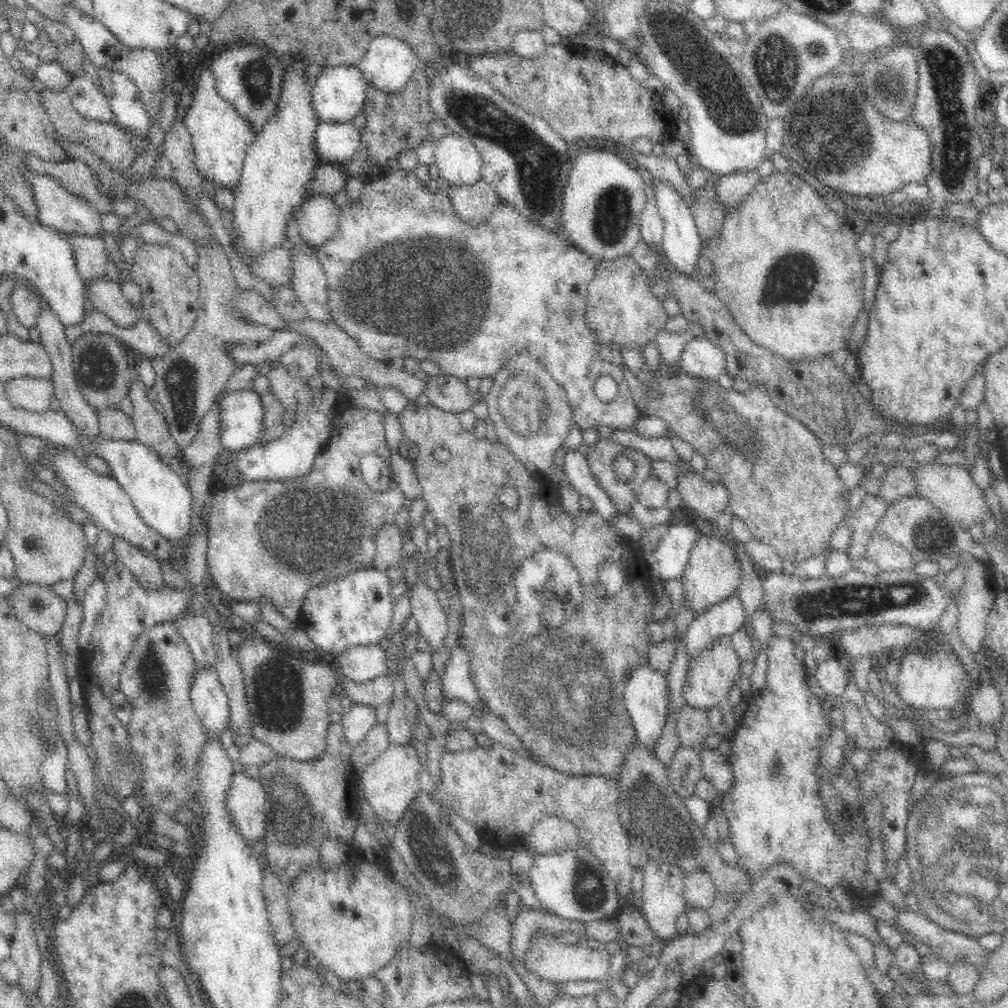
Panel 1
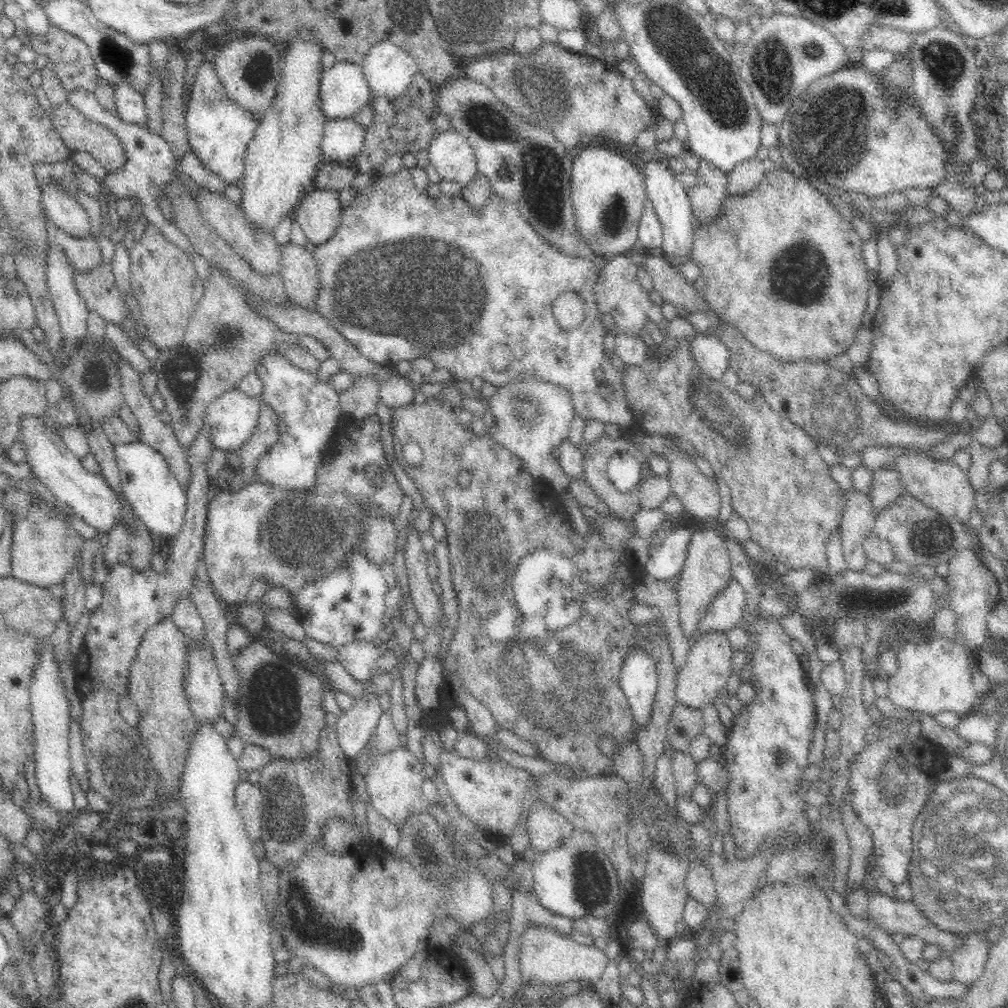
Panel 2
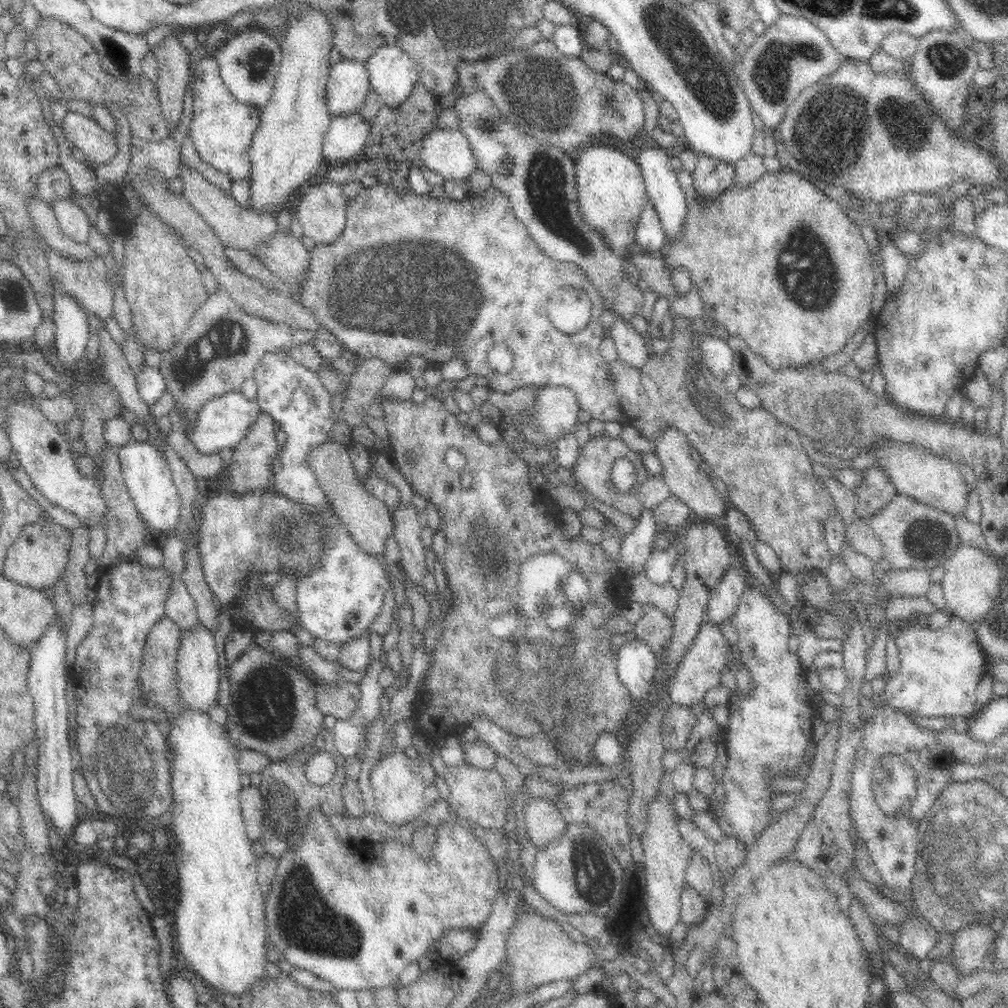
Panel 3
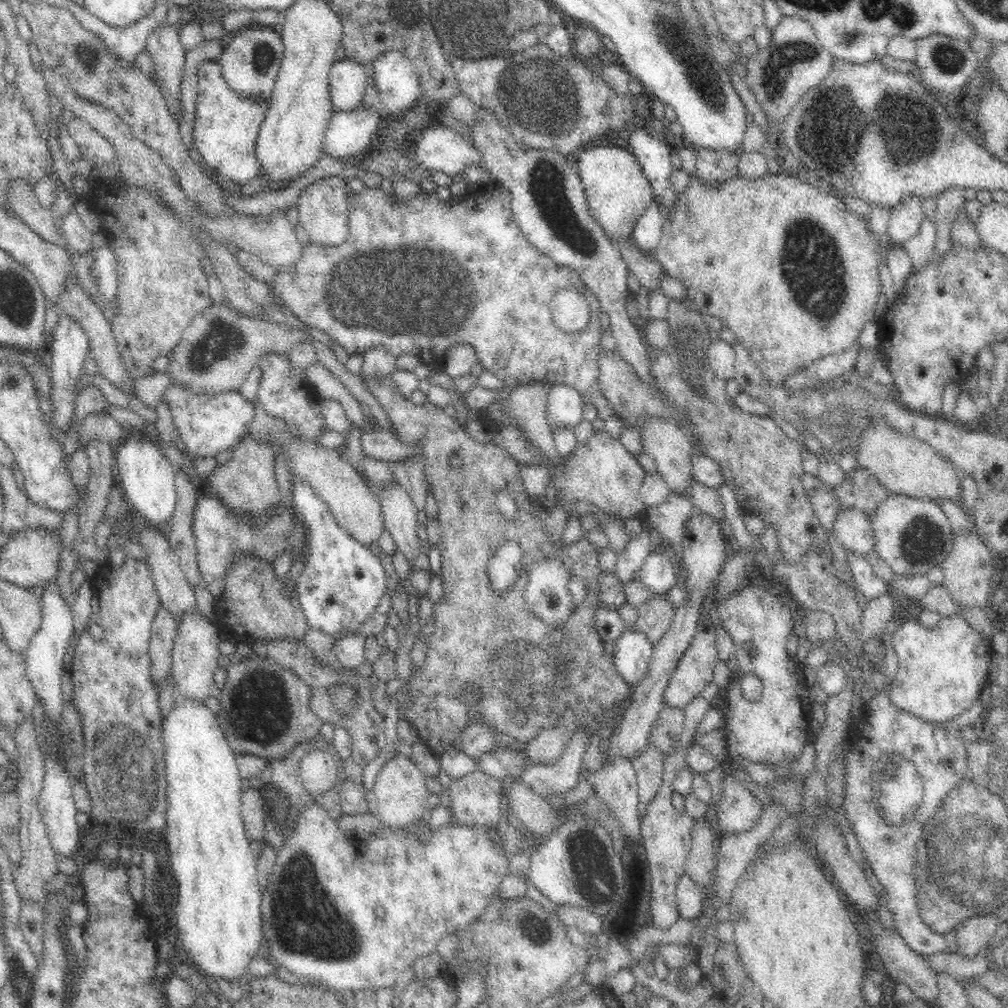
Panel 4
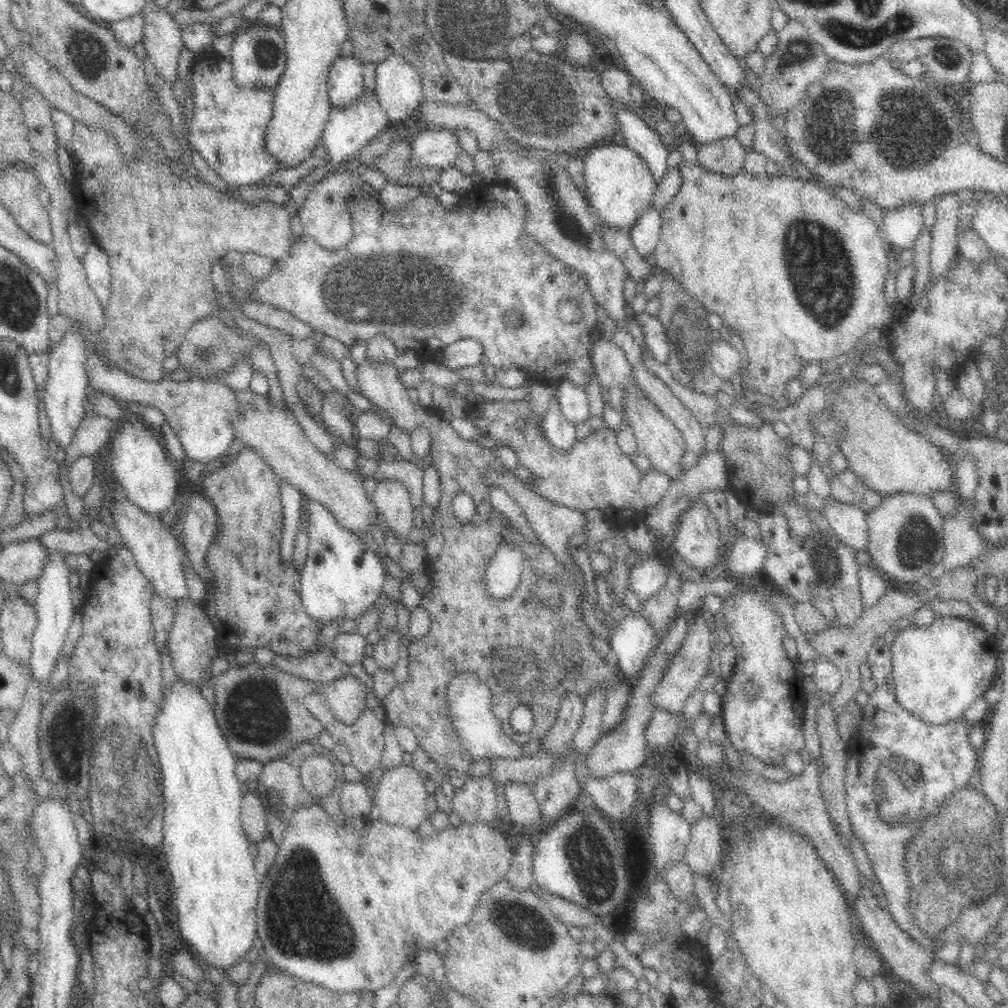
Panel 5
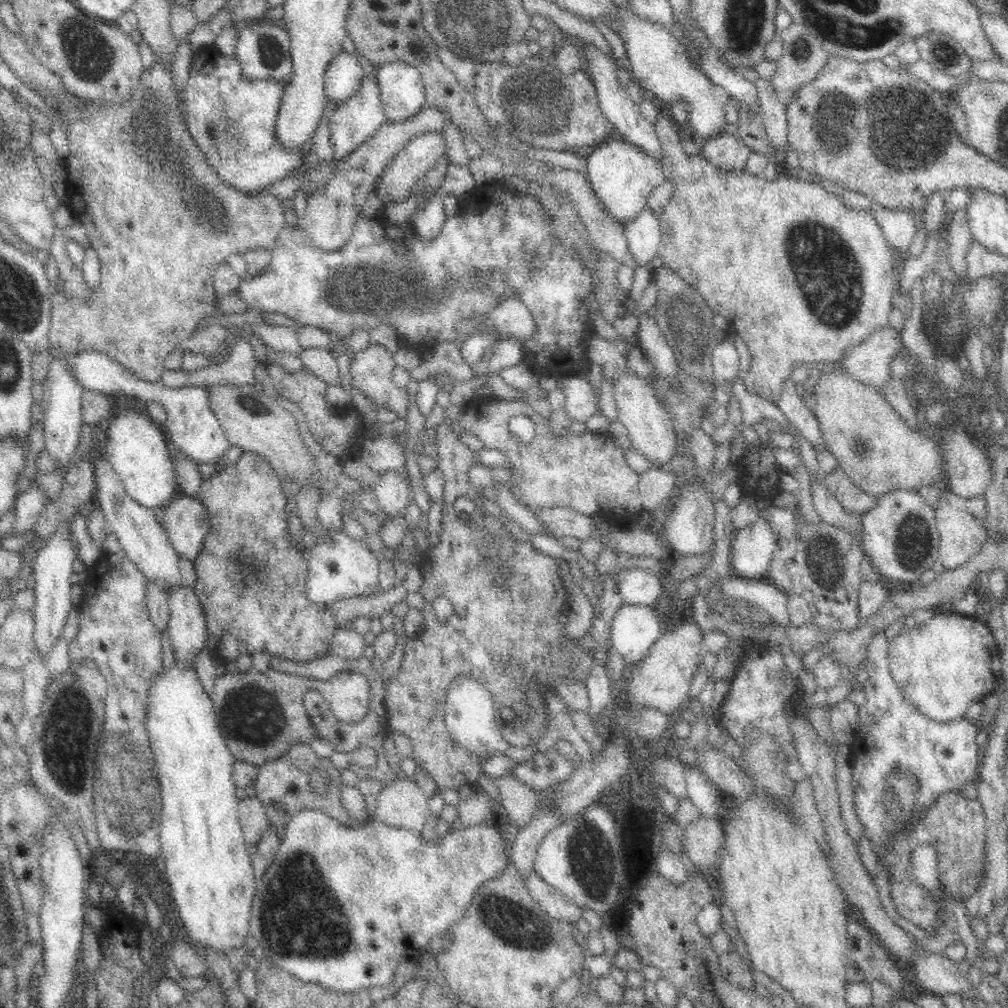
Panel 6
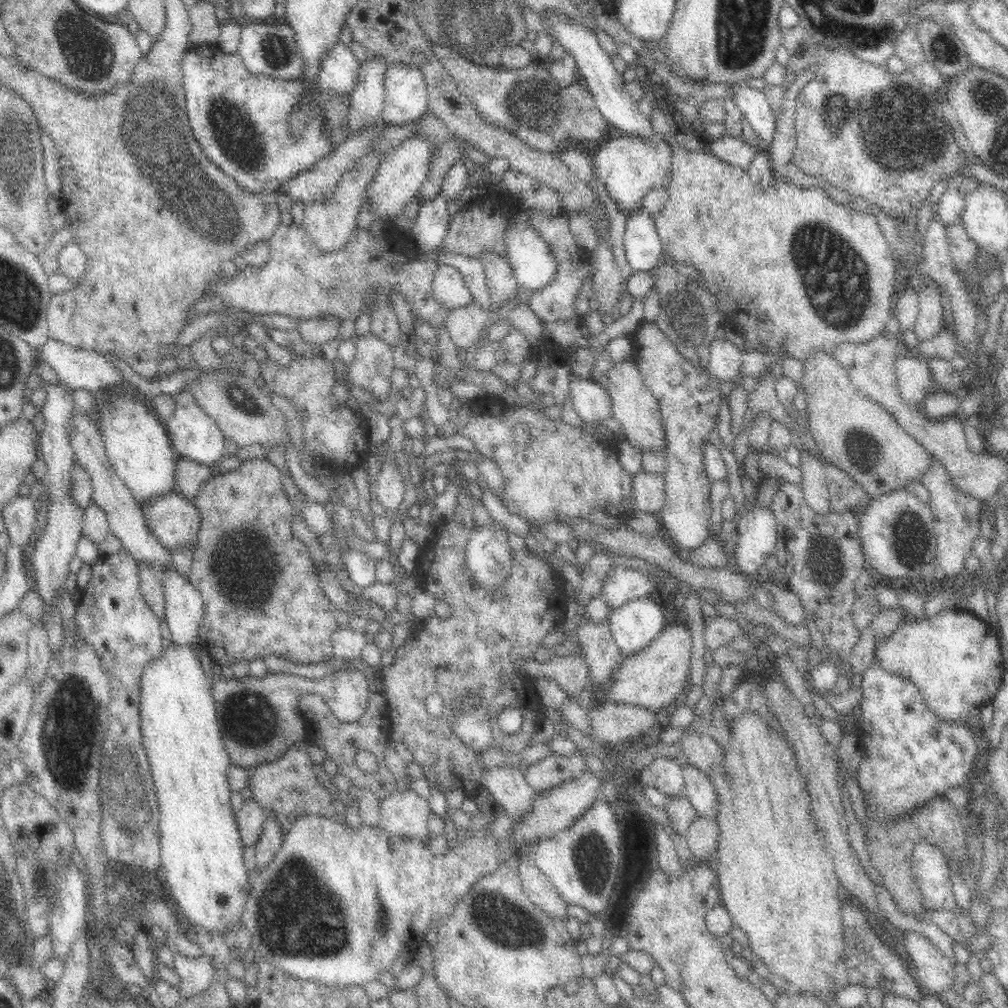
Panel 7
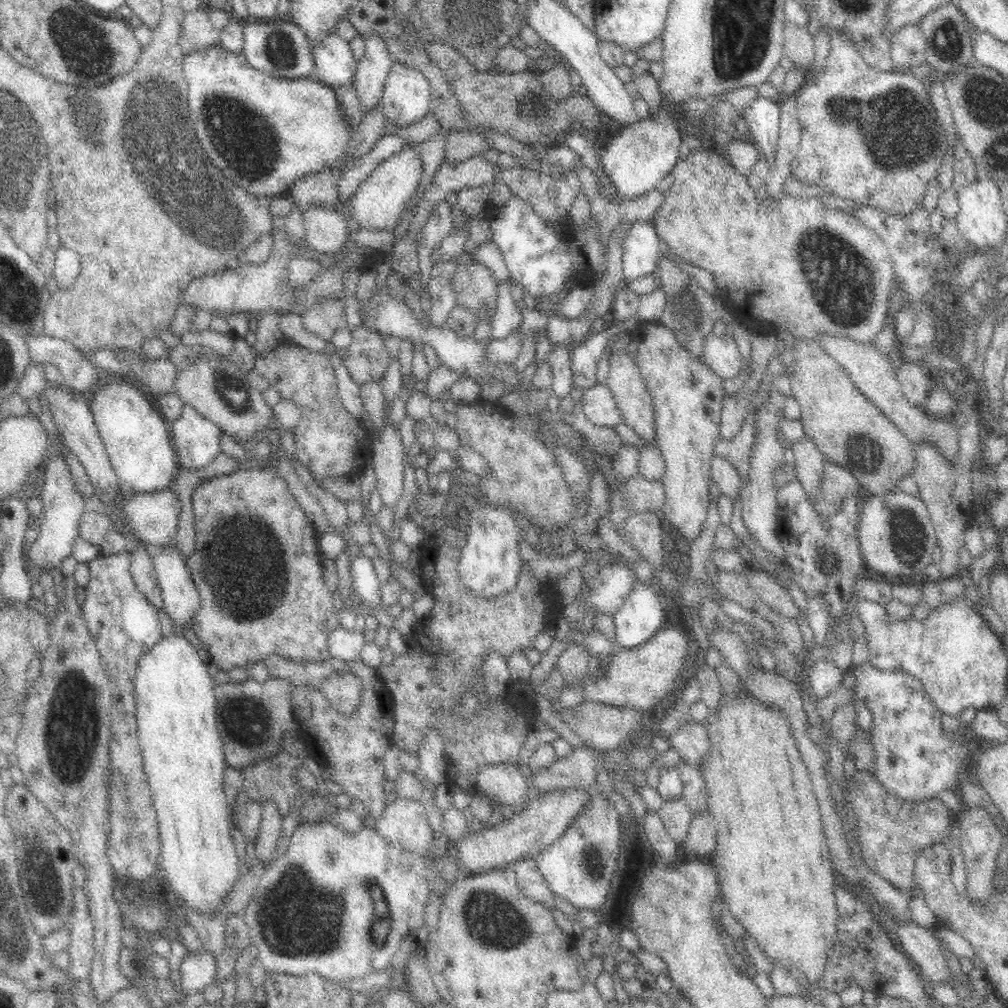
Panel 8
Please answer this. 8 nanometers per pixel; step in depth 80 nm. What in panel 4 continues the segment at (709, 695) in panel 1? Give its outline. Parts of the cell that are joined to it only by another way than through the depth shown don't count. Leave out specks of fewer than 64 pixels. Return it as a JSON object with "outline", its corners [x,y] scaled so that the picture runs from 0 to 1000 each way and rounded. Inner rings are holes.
{"outline":[[[700,610],[695,611],[690,617],[690,625],[688,625],[688,631],[685,633],[686,639],[683,639],[683,643],[679,647],[679,650],[673,655],[661,683],[657,688],[657,695],[661,700],[668,703],[678,704],[678,702],[688,692],[692,690],[694,686],[700,678],[706,676],[706,666],[708,665],[708,658],[711,651],[711,637],[710,637],[710,625],[709,619],[701,613]]]}

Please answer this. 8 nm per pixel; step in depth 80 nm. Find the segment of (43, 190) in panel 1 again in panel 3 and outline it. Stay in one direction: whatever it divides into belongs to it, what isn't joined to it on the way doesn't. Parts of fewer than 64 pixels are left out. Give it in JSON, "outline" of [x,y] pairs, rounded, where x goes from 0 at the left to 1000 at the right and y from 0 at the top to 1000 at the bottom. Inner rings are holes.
{"outline":[[[58,197],[52,204],[62,230],[72,241],[87,243],[89,221],[79,203],[72,202],[69,197]]]}

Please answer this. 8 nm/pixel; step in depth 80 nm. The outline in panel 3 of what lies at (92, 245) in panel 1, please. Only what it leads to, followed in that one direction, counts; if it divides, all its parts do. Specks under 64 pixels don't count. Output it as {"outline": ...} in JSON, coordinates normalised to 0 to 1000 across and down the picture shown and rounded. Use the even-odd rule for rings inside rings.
{"outline":[[[37,194],[28,196],[26,207],[28,216],[32,217],[39,234],[62,254],[70,254],[77,258],[77,256],[89,256],[94,252],[88,243],[72,241],[62,230],[53,206],[44,202]]]}

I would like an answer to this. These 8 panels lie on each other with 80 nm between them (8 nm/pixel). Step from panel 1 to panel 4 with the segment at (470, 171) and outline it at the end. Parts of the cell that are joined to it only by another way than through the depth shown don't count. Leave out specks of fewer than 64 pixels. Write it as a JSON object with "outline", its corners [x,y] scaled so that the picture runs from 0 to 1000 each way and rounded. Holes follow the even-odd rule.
{"outline":[[[432,123],[421,129],[410,142],[413,158],[419,168],[440,173],[456,173],[465,164],[477,164],[473,147],[456,136],[453,129]]]}

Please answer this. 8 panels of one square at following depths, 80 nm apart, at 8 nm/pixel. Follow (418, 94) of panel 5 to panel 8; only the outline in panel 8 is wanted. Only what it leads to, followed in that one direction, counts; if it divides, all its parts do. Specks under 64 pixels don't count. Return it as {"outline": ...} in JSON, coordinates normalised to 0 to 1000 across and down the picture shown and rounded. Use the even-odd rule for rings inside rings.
{"outline":[[[390,62],[378,97],[384,121],[402,128],[416,122],[428,111],[428,85],[420,71]]]}

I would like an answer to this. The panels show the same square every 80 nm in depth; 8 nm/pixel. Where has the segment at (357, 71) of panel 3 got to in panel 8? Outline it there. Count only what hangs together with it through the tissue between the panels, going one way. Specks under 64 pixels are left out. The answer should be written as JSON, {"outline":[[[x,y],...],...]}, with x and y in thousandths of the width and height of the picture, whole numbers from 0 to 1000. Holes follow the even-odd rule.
{"outline":[[[331,33],[313,40],[313,44],[309,46],[313,62],[312,78],[331,89],[343,85],[347,79],[350,79],[354,62],[351,61],[345,43]]]}

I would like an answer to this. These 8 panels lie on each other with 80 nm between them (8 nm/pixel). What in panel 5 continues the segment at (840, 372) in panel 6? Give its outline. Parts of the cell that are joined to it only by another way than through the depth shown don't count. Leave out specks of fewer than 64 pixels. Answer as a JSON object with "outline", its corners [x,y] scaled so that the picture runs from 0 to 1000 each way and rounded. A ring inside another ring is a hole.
{"outline":[[[850,376],[835,381],[827,378],[819,385],[823,390],[817,408],[830,421],[831,448],[857,483],[876,493],[895,488],[923,492],[928,486],[944,487],[942,454],[920,434],[901,426],[873,396],[867,382]]]}

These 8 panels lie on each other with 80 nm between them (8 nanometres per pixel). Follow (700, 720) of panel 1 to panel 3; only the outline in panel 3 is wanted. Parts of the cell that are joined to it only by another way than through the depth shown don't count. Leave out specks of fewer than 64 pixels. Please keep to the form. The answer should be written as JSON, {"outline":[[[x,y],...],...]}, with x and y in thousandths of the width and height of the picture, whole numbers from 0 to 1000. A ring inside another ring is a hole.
{"outline":[[[665,698],[655,712],[655,731],[660,745],[680,745],[681,732],[685,730],[690,713],[685,701],[676,701]]]}

